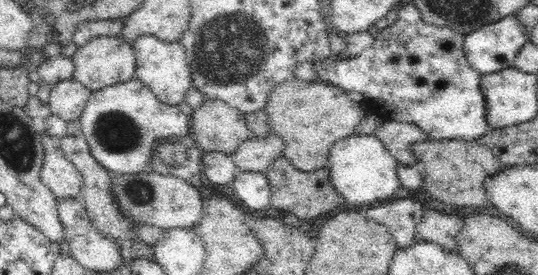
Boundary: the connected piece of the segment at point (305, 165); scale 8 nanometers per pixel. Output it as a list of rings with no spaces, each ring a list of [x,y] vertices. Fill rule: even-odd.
[[[293,78],[274,86],[270,92],[267,106],[262,110],[268,116],[268,126],[271,134],[280,136],[285,141],[282,156],[303,172],[313,172],[326,166],[329,149],[334,142],[343,140],[355,132],[355,127],[363,120],[365,105],[353,101],[341,87],[321,83],[319,80],[302,81]]]

